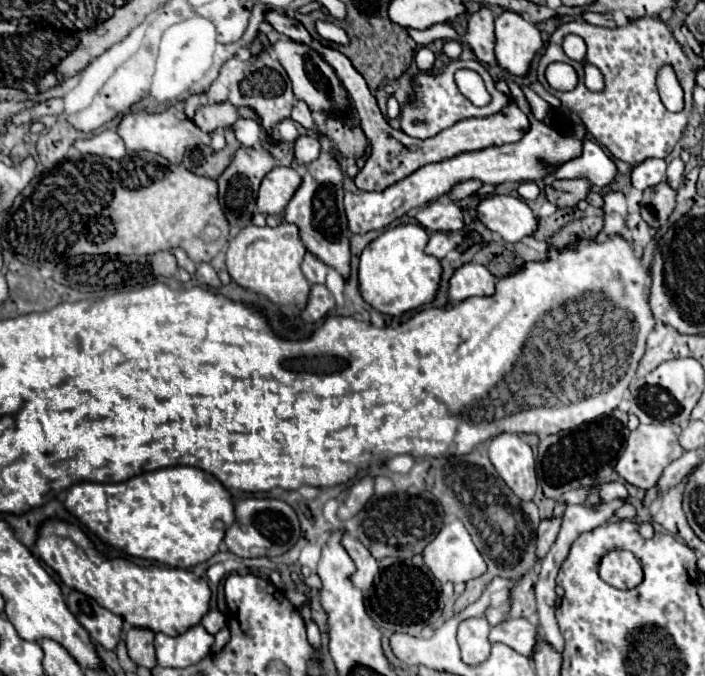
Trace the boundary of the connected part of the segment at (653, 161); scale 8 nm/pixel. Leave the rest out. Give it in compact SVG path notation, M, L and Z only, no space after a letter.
M648 158L632 170L632 186L646 190L666 180L666 162L660 158Z

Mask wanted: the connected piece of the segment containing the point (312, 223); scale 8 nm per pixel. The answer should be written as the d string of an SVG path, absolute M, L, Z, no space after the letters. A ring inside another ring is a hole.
M322 152L318 160L308 166L302 186L296 190L288 206L284 208L284 222L296 224L300 230L302 244L320 262L334 268L344 280L350 276L350 240L348 222L344 216L344 174L330 152Z

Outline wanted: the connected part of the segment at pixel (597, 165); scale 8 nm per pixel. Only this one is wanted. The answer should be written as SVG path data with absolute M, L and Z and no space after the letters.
M584 140L582 156L576 160L570 160L564 164L564 168L558 168L554 172L554 178L586 178L592 184L604 188L614 182L616 178L616 164L614 160L604 152L604 148L596 142Z

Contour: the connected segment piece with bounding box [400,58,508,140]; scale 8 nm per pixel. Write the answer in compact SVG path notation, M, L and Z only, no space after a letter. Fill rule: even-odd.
M452 60L438 76L432 76L432 74L420 74L416 78L416 94L412 98L410 104L404 106L402 114L400 114L400 126L402 130L412 136L412 138L432 138L436 136L438 132L442 132L444 128L450 128L454 126L458 120L464 120L464 118L472 118L472 116L492 116L496 112L500 112L500 108L504 108L504 104L508 104L508 96L502 94L500 90L496 90L494 86L494 80L490 80L490 74L488 70L478 62L478 60ZM460 68L470 68L474 72L478 72L486 84L486 90L490 92L492 96L492 102L484 108L476 108L468 98L462 96L462 92L458 90L456 82L454 82L454 72L460 70Z

